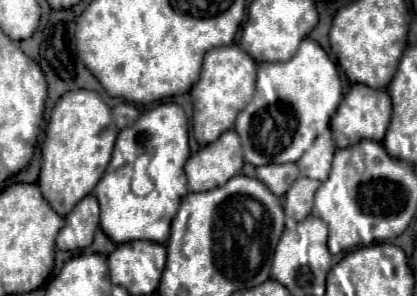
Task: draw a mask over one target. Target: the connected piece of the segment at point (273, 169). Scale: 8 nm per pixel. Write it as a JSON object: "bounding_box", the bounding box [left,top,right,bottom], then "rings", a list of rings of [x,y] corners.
{"bounding_box":[257,162,299,196],"rings":[[[293,162],[267,164],[267,166],[257,168],[257,180],[261,180],[275,196],[283,196],[297,176],[299,176],[299,168]]]}

